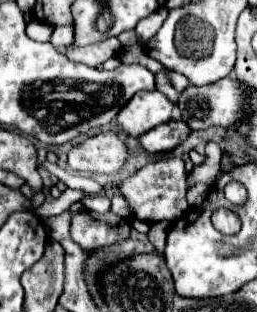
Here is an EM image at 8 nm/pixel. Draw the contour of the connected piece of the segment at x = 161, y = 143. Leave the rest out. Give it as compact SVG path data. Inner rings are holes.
M169 120L167 124L143 134L143 138L139 140L147 152L171 152L179 144L183 144L189 134L191 128L187 128L187 124L183 124L181 120Z

